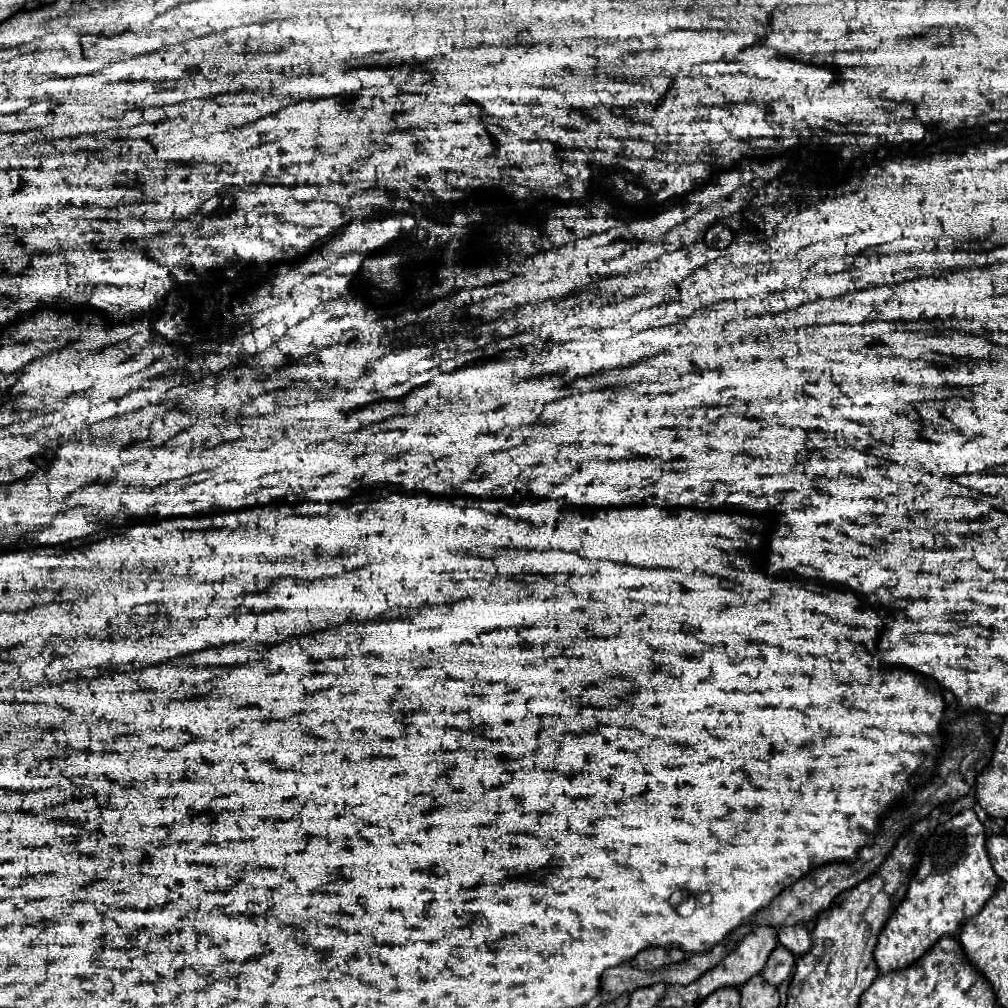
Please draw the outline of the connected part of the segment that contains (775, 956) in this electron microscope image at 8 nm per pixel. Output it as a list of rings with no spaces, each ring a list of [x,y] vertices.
[[[776,946],[774,952],[770,954],[764,970],[762,970],[762,976],[764,980],[768,980],[772,986],[780,986],[782,980],[786,980],[792,972],[792,966],[794,966],[794,956],[792,952],[788,952],[784,946]]]

